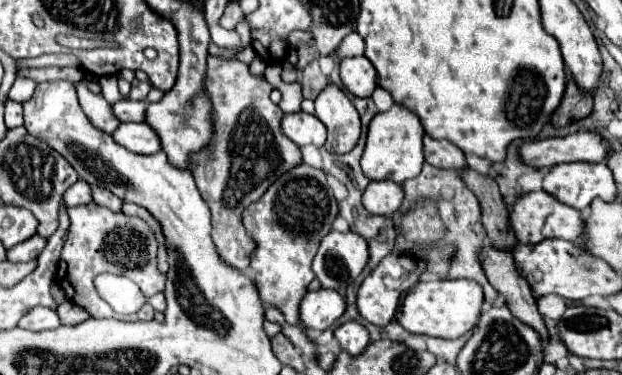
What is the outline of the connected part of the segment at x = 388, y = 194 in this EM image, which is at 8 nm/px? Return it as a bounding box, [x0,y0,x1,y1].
[363,179,403,217]

